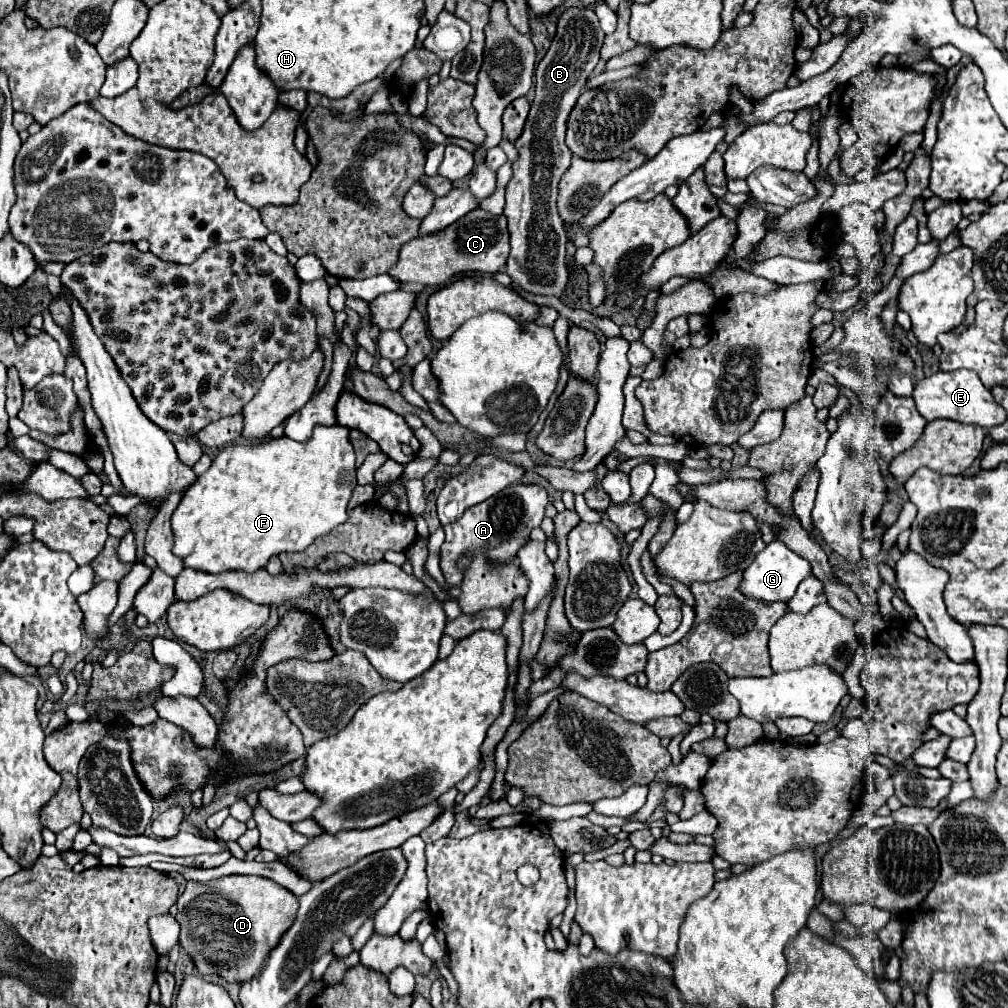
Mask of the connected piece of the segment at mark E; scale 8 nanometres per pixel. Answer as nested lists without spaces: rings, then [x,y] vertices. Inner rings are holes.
[[[970,370],[936,372],[930,378],[924,378],[916,384],[912,398],[914,398],[918,412],[928,422],[938,420],[938,418],[950,418],[950,420],[958,420],[962,424],[976,424],[982,428],[994,428],[998,424],[1004,424],[1004,420],[1006,420],[1006,410],[992,398],[990,390]]]

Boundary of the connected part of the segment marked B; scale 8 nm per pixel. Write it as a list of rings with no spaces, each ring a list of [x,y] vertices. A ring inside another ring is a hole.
[[[568,8],[558,18],[556,36],[552,38],[552,44],[546,52],[546,56],[536,66],[536,98],[532,102],[528,120],[524,124],[522,136],[514,142],[518,150],[518,158],[512,164],[512,178],[506,186],[506,218],[510,226],[510,256],[506,262],[506,272],[526,294],[538,294],[538,296],[556,296],[560,298],[566,292],[568,272],[566,272],[566,232],[562,228],[562,218],[558,216],[556,200],[558,200],[558,184],[560,176],[566,172],[572,160],[572,152],[566,148],[566,120],[582,94],[582,88],[588,80],[588,74],[600,60],[600,48],[602,48],[604,32],[598,28],[598,18],[592,8]]]

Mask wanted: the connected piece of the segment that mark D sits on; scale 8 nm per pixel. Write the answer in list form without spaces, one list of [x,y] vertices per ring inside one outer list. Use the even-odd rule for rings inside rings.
[[[224,876],[208,884],[188,882],[178,898],[176,920],[180,924],[180,946],[190,954],[200,974],[218,974],[228,982],[244,982],[260,972],[262,960],[292,926],[298,910],[298,898],[284,886],[262,876]]]

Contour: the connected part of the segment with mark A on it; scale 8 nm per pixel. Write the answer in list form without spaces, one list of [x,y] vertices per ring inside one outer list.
[[[512,484],[500,494],[488,498],[482,504],[476,504],[464,512],[462,518],[444,526],[446,540],[442,544],[440,568],[444,572],[444,580],[448,586],[460,586],[466,570],[470,568],[470,560],[476,554],[488,556],[490,562],[506,564],[516,560],[518,548],[528,540],[530,530],[540,526],[544,518],[544,508],[548,504],[548,494],[542,486],[536,484]]]

